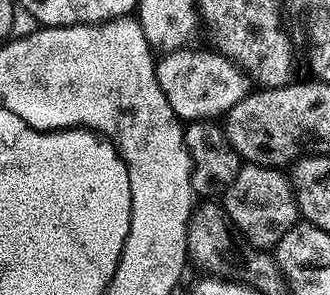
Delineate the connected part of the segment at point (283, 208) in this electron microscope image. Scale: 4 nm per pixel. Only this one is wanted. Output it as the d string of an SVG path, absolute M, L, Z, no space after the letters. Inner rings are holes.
M241 164L234 183L230 183L230 187L222 194L224 210L227 211L229 219L235 223L237 231L251 245L265 251L275 247L282 239L282 235L286 235L286 231L290 231L290 227L294 227L298 223L298 210L296 207L296 197L292 193L292 182L285 174L283 177L280 173L283 172L271 165Z

